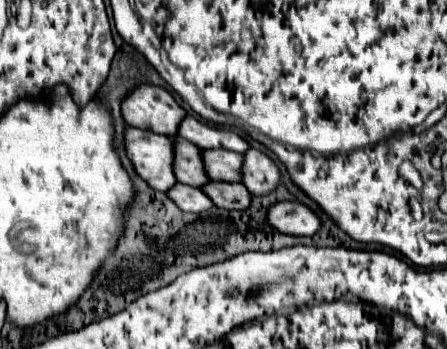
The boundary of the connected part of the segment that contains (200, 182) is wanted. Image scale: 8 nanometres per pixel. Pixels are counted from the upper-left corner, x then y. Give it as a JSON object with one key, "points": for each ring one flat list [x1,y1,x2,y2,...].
{"points":[[172,136,174,138,174,176,178,182,188,184,188,186,204,186,208,182,208,176,204,172,204,164,200,158,200,148,194,146,192,142]]}

